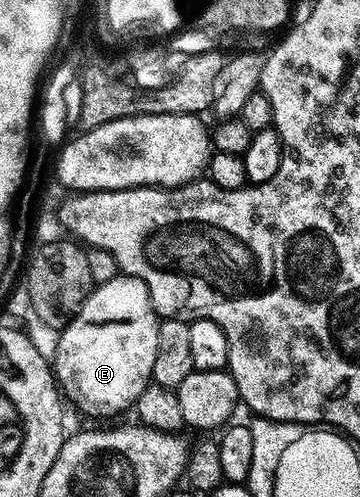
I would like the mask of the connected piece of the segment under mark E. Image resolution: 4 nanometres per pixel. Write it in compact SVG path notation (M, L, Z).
M117 275L111 277L109 281L99 282L93 288L92 294L82 303L82 307L73 315L72 320L59 330L56 341L56 354L51 354L50 364L54 370L54 376L62 386L65 394L72 393L76 389L76 393L88 405L93 405L96 409L128 409L131 410L136 404L138 395L142 395L142 391L152 381L152 372L154 371L154 354L158 352L158 327L161 318L156 316L152 300L150 299L150 291L146 287L146 283L142 283L142 279L130 277L127 275Z

